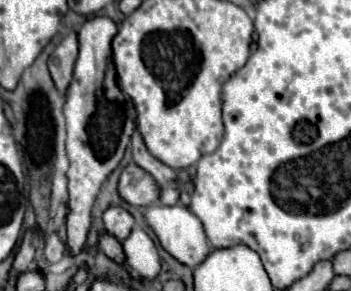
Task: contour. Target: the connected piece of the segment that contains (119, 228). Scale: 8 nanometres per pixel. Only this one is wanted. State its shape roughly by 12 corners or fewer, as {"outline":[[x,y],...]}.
{"outline":[[120,205],[102,213],[104,231],[124,241],[134,217]]}

